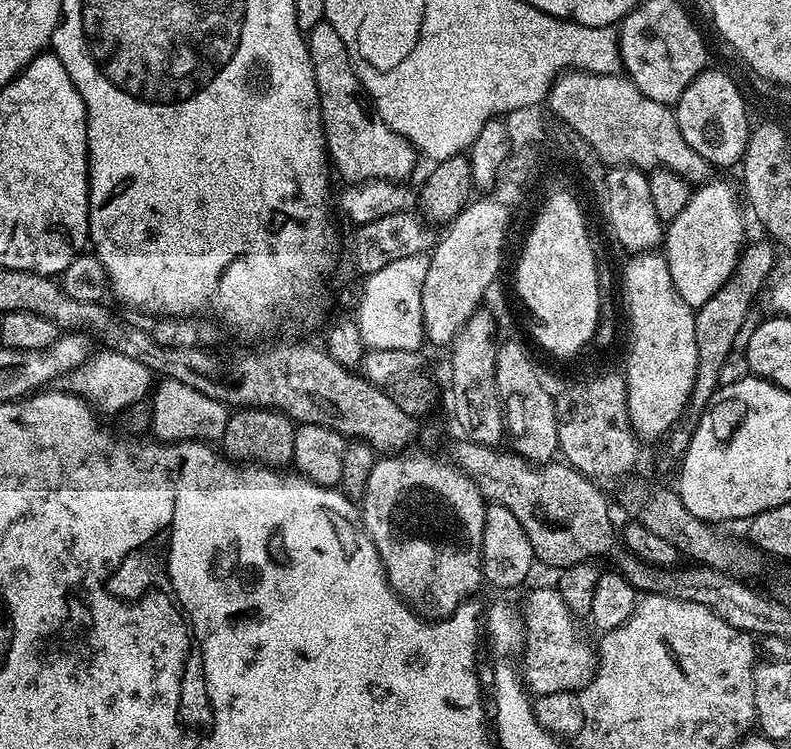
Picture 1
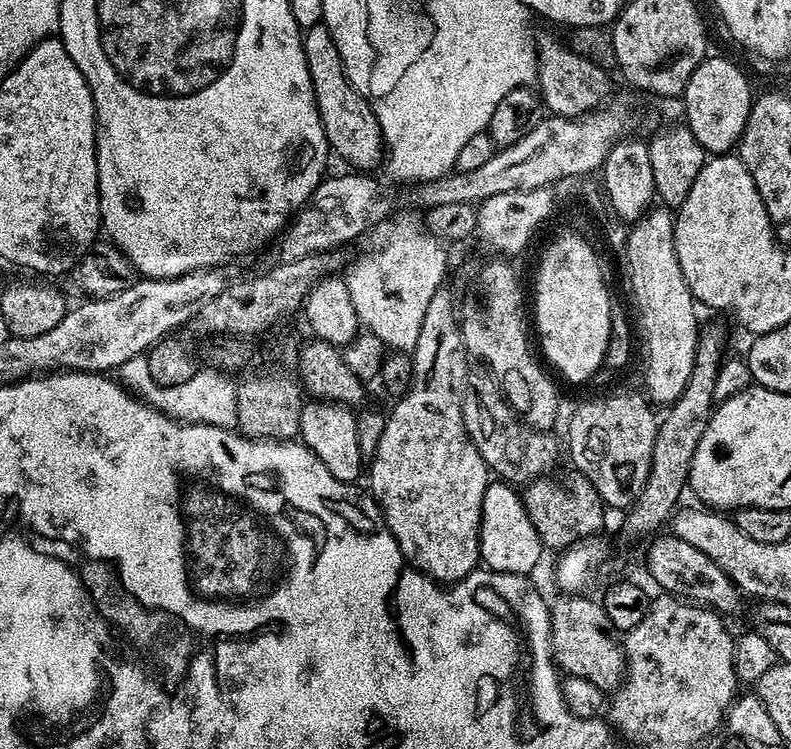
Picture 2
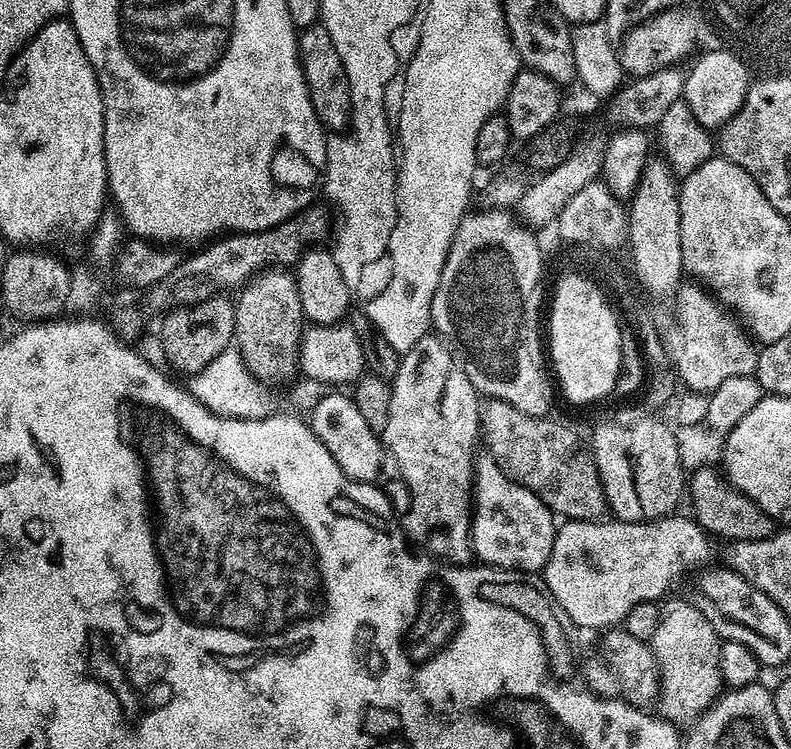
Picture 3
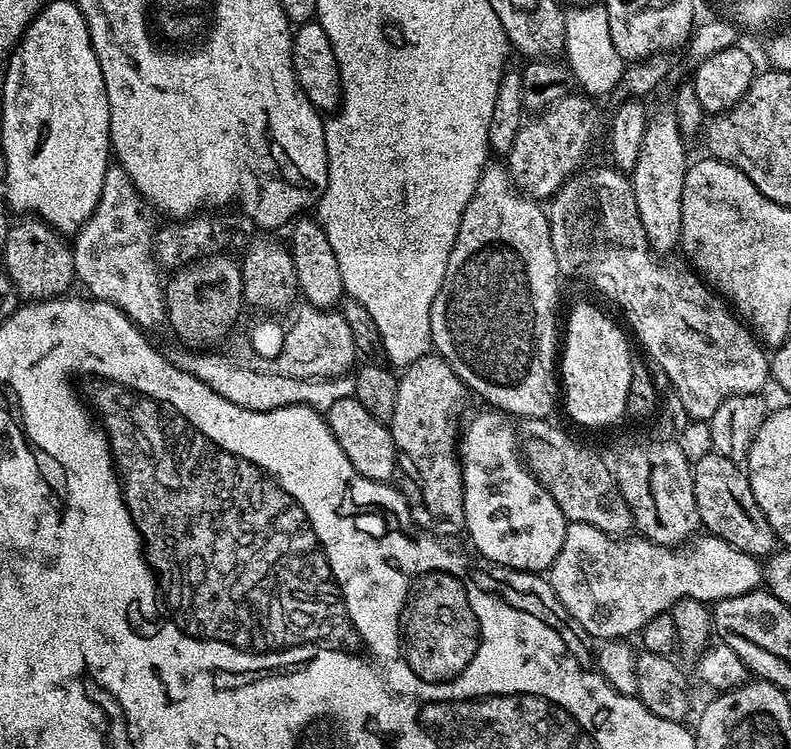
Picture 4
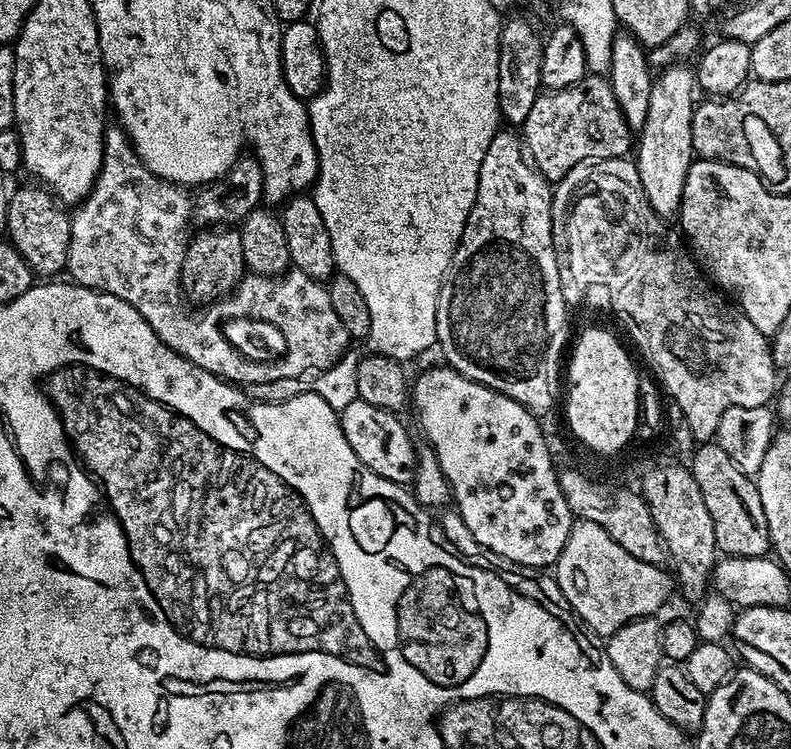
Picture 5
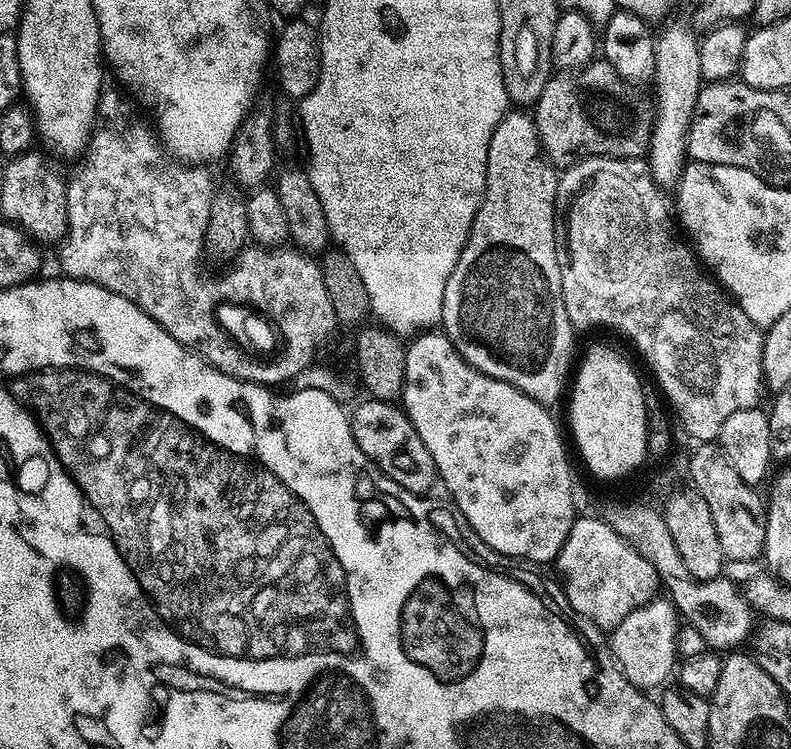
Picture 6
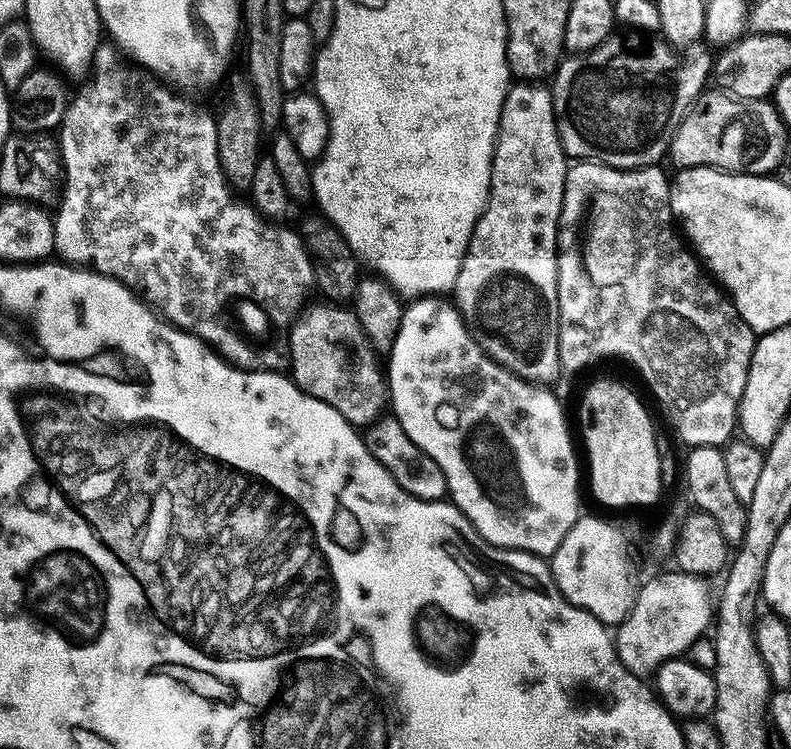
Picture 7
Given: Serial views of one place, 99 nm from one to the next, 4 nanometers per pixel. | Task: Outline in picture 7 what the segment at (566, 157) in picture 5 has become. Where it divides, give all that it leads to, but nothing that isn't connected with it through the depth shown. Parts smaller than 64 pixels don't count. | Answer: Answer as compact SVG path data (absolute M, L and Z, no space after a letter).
M613 34L588 52L568 54L561 59L550 80L556 130L565 156L573 161L599 162L625 170L651 168L659 165L660 159L665 159L676 127L696 97L705 91L707 84L704 83L710 80L710 60L704 56L679 60L672 45L663 38L655 38L645 52L631 56L618 36Z

